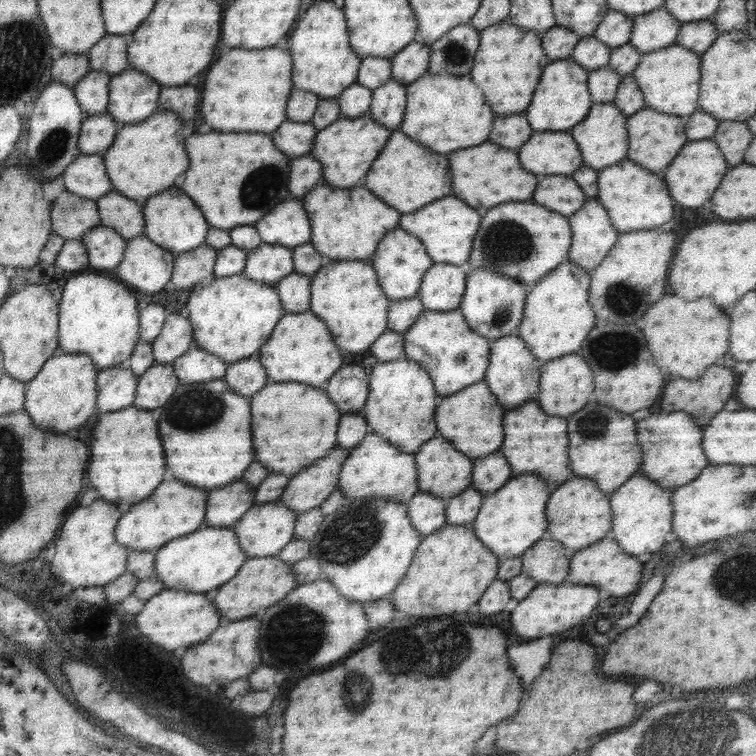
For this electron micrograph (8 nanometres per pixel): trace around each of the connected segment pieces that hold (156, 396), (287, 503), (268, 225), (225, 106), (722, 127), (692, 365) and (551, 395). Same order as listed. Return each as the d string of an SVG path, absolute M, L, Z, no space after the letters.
M154 363L138 377L133 405L142 410L160 408L179 386L173 363Z
M338 446L328 452L324 458L315 460L310 466L298 471L291 477L280 498L285 507L300 514L319 507L337 489L340 471L348 458L349 450L340 450Z
M289 198L277 204L254 227L264 243L289 249L305 245L311 239L310 219L301 199Z
M282 48L264 50L230 50L210 66L200 112L204 122L218 132L256 132L272 135L287 121L287 102L293 91L291 52Z
M719 121L710 139L722 151L729 166L735 168L743 163L745 152L753 137L752 131L745 122Z
M664 296L652 308L648 308L644 318L644 336L648 342L648 350L660 370L668 376L698 380L708 366L712 366L728 352L730 320L708 298L688 302L678 296Z
M578 353L544 361L540 370L539 392L534 400L547 415L568 417L573 412L578 412L592 398L596 376L594 376L594 372L589 367L586 359Z

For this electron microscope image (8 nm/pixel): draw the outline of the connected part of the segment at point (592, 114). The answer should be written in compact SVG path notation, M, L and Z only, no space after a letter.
M596 103L591 106L584 121L569 130L572 138L579 146L583 164L601 171L616 163L624 161L629 149L627 133L627 117L620 112L614 103Z

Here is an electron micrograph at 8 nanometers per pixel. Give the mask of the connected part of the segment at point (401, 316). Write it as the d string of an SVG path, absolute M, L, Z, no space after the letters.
M416 296L399 301L391 301L388 309L387 331L404 335L414 322L425 311L420 299Z

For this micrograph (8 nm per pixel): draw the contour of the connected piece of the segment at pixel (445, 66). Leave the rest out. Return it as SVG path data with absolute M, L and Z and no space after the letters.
M469 23L451 28L430 44L431 57L427 72L454 76L464 76L470 72L476 48L479 47L479 36L479 30Z

